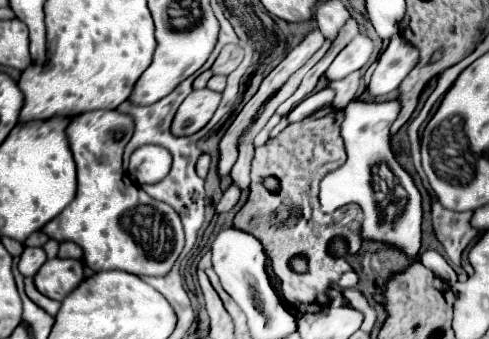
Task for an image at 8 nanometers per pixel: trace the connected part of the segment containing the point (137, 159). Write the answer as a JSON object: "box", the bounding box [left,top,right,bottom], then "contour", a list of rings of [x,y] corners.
{"box":[128,145,172,185],"contour":[[[160,145],[138,147],[130,157],[128,175],[136,185],[160,183],[172,169],[172,155]]]}

